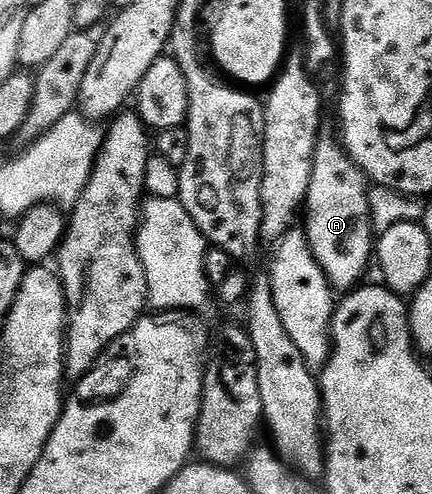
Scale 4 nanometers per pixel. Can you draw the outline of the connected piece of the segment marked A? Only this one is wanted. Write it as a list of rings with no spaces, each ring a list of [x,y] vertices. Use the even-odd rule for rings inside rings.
[[[319,138],[314,168],[304,204],[308,245],[335,292],[346,293],[363,282],[376,251],[376,232],[370,221],[370,197],[365,173],[350,159],[337,138]]]

